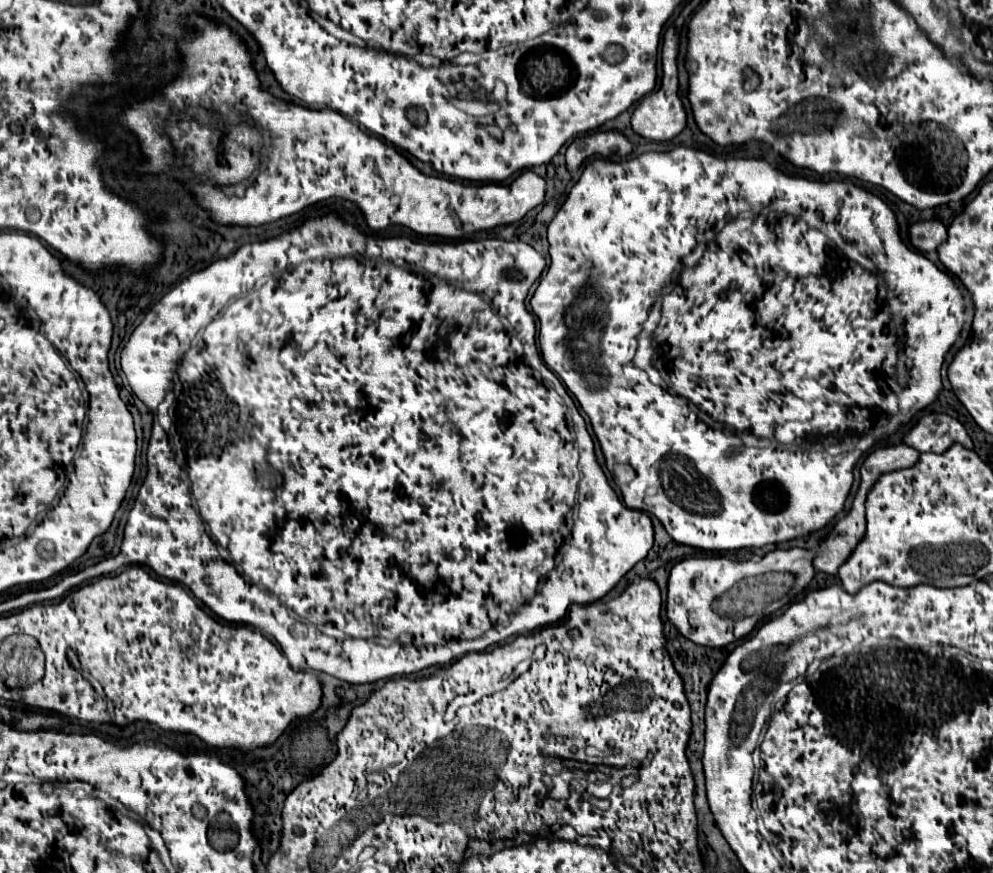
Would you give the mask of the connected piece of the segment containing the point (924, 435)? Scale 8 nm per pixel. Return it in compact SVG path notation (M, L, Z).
M930 413L920 417L902 441L920 453L944 453L954 441L972 447L972 441L962 423L944 413Z

